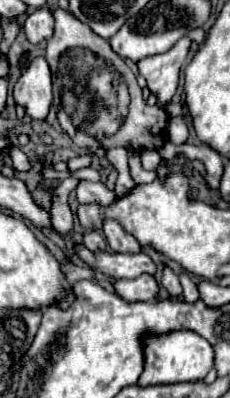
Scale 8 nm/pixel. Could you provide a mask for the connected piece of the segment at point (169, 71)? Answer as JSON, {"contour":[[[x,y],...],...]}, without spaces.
{"contour":[[[183,36],[171,50],[143,58],[137,62],[139,74],[143,74],[147,80],[147,88],[157,96],[159,104],[163,104],[163,106],[173,98],[173,94],[177,90],[179,68],[183,66],[183,62],[187,58],[189,46],[191,46],[191,40],[187,36]]]}

